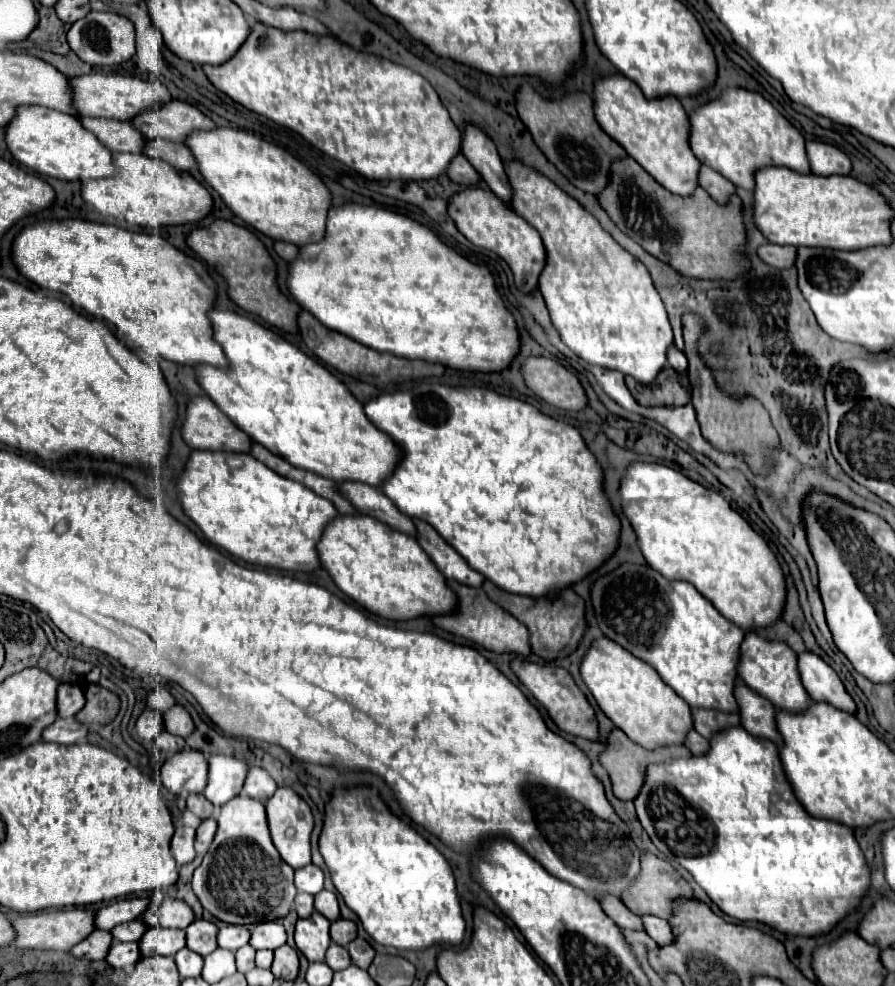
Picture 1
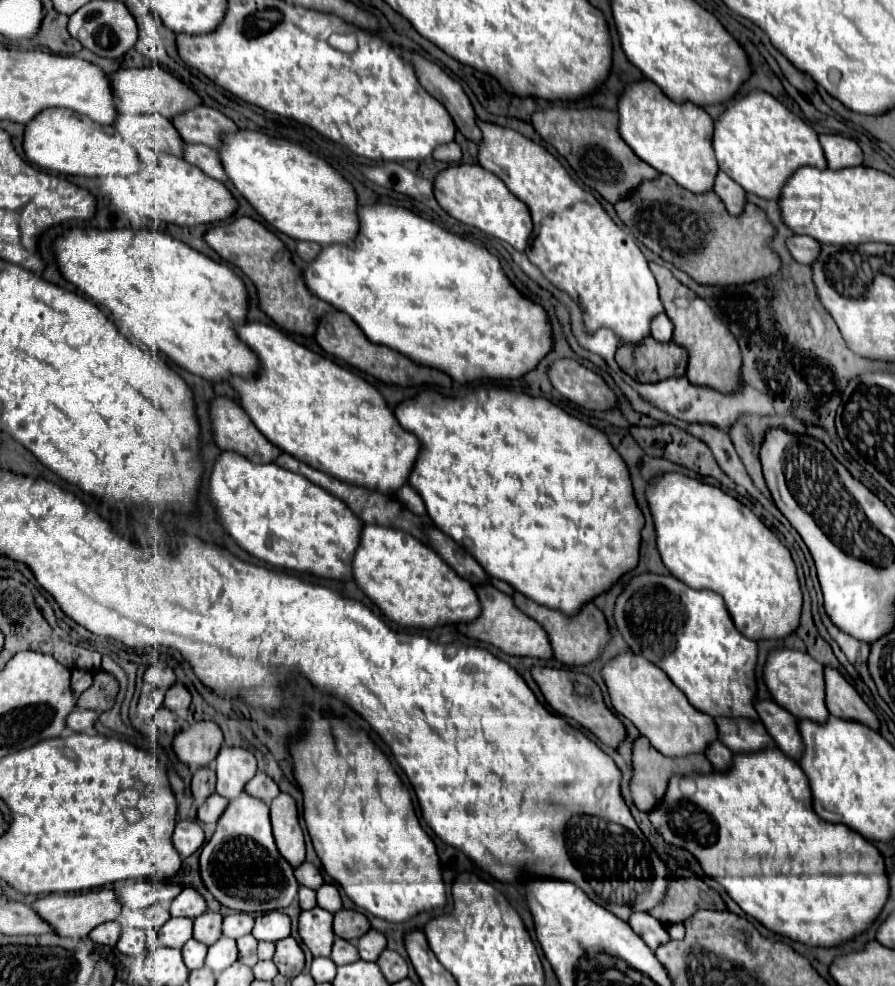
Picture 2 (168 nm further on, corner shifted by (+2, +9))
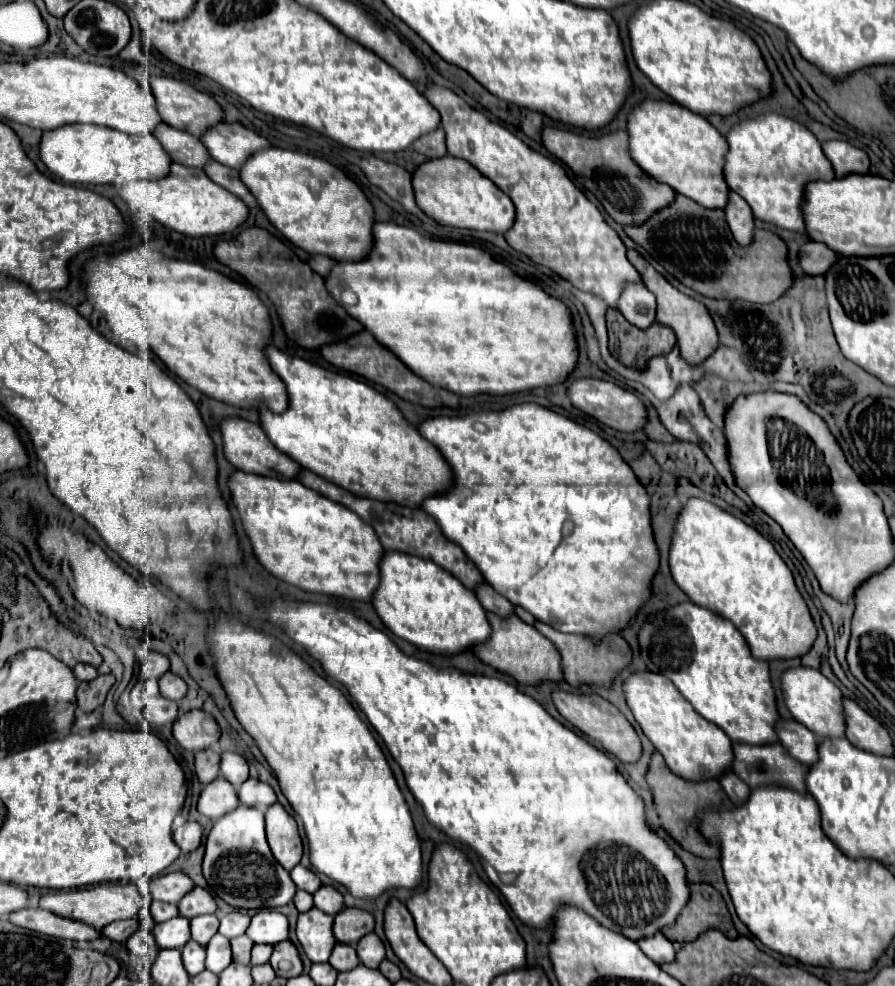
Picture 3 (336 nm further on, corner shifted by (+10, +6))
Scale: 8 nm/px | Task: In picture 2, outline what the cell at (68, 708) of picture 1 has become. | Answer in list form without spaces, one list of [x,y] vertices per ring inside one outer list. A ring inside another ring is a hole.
[[[72,671],[72,691],[76,697],[92,685],[92,677],[92,671]]]

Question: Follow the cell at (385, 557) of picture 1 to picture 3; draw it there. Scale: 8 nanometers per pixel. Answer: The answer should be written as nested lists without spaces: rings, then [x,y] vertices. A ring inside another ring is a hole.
[[[404,552],[382,556],[380,584],[372,594],[372,606],[392,634],[428,652],[454,654],[488,638],[488,620],[474,592],[432,560]]]

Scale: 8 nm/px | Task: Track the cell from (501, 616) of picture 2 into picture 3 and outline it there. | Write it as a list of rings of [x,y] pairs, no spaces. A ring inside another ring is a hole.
[[[486,612],[486,616],[492,626],[492,634],[486,642],[478,642],[472,646],[472,652],[484,664],[490,664],[500,672],[510,674],[522,684],[538,684],[540,680],[562,680],[560,654],[548,638],[544,638],[540,632],[536,632],[536,628],[532,628],[514,614],[504,618],[494,612]]]

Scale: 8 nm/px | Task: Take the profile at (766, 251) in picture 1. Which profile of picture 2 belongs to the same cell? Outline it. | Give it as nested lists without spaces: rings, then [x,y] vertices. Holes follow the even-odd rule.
[[[806,235],[790,237],[786,241],[786,247],[792,253],[792,257],[802,265],[810,265],[812,261],[816,261],[816,257],[820,257],[820,243]]]

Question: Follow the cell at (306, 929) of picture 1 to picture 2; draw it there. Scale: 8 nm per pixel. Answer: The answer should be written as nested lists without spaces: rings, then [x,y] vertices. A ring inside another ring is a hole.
[[[314,907],[310,911],[302,911],[300,915],[300,937],[314,957],[330,957],[334,945],[332,931],[332,913],[322,907]]]

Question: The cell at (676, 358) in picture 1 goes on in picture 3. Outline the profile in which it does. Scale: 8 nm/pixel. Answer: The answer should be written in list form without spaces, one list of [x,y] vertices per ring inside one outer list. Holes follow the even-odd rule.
[[[642,282],[632,284],[620,298],[620,312],[636,328],[648,328],[656,320],[656,298]]]

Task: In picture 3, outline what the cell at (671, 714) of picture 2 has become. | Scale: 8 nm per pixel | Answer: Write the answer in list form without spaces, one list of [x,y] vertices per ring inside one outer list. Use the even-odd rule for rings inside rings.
[[[634,672],[622,684],[626,704],[634,714],[638,726],[664,756],[668,768],[686,780],[718,778],[724,768],[732,764],[732,740],[712,722],[704,720],[690,704],[678,694],[676,686],[662,674]]]

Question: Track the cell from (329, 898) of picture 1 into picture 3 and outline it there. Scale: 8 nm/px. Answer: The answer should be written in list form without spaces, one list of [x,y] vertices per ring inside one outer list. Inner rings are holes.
[[[320,886],[312,896],[314,896],[314,906],[318,910],[330,914],[330,916],[338,914],[340,908],[344,906],[342,894],[336,888],[332,888],[332,886]]]

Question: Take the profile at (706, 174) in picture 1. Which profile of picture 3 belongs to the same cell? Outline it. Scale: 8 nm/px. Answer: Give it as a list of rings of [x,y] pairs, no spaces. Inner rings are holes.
[[[730,192],[724,212],[726,212],[728,228],[732,230],[736,242],[746,246],[752,240],[752,228],[754,228],[754,214],[752,214],[750,206],[746,204],[744,198]]]

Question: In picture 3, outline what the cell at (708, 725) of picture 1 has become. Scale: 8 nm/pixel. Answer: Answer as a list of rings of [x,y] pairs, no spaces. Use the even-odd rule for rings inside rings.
[[[734,742],[734,762],[732,772],[736,772],[750,788],[756,784],[788,784],[798,792],[806,792],[804,776],[808,766],[792,760],[788,752],[776,744],[742,744]]]

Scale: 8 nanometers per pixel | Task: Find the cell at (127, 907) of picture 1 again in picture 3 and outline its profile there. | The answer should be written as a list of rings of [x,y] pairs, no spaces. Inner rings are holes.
[[[175,872],[150,880],[148,886],[150,886],[152,902],[178,904],[180,896],[184,896],[184,892],[190,892],[194,884],[192,884],[192,880],[186,874]]]

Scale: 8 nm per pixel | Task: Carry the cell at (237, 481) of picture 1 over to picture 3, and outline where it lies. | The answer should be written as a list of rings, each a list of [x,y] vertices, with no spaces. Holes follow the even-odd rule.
[[[234,470],[226,486],[234,506],[238,508],[252,550],[258,562],[270,574],[306,592],[320,592],[350,600],[370,600],[378,586],[378,562],[384,554],[384,548],[376,540],[372,528],[368,528],[368,524],[364,524],[354,512],[348,512],[348,508],[328,500],[326,496],[320,496],[312,488],[302,486],[298,480],[282,480]]]

